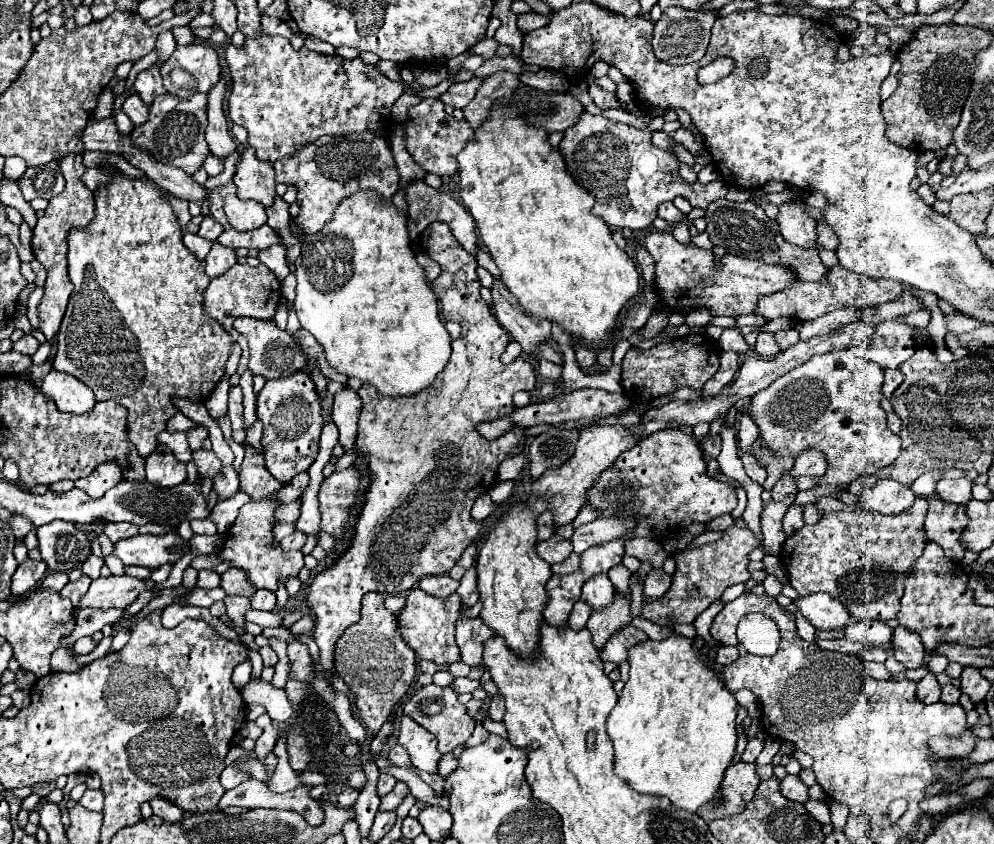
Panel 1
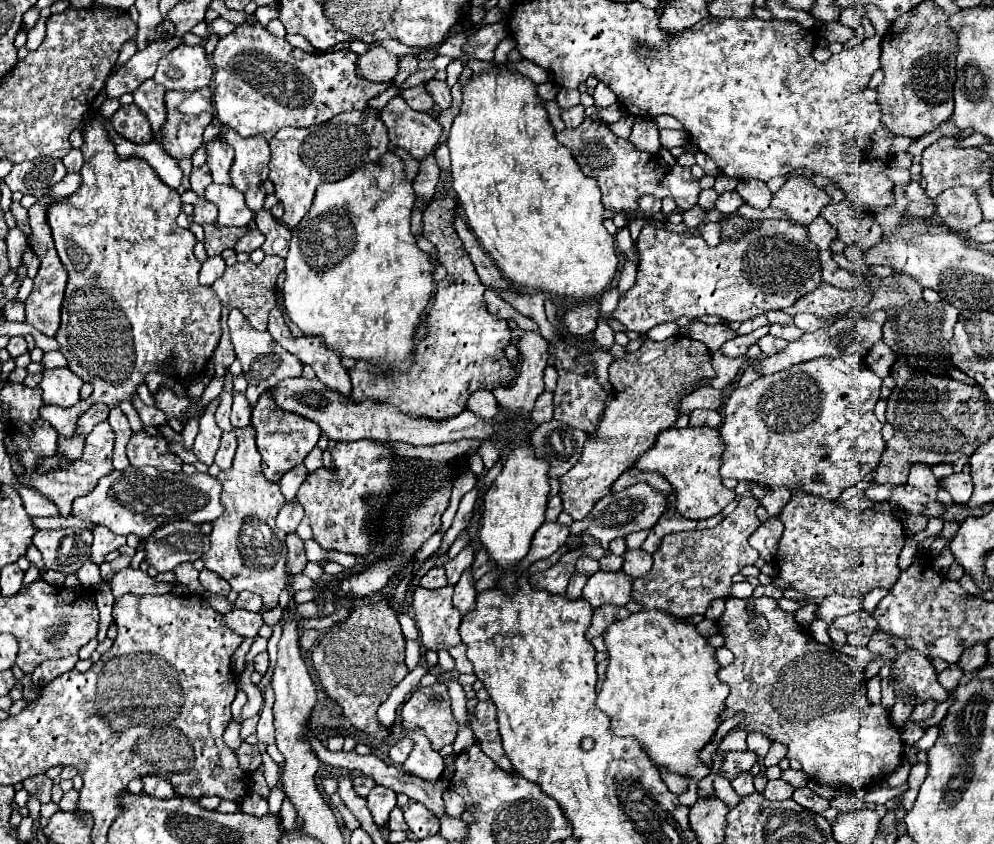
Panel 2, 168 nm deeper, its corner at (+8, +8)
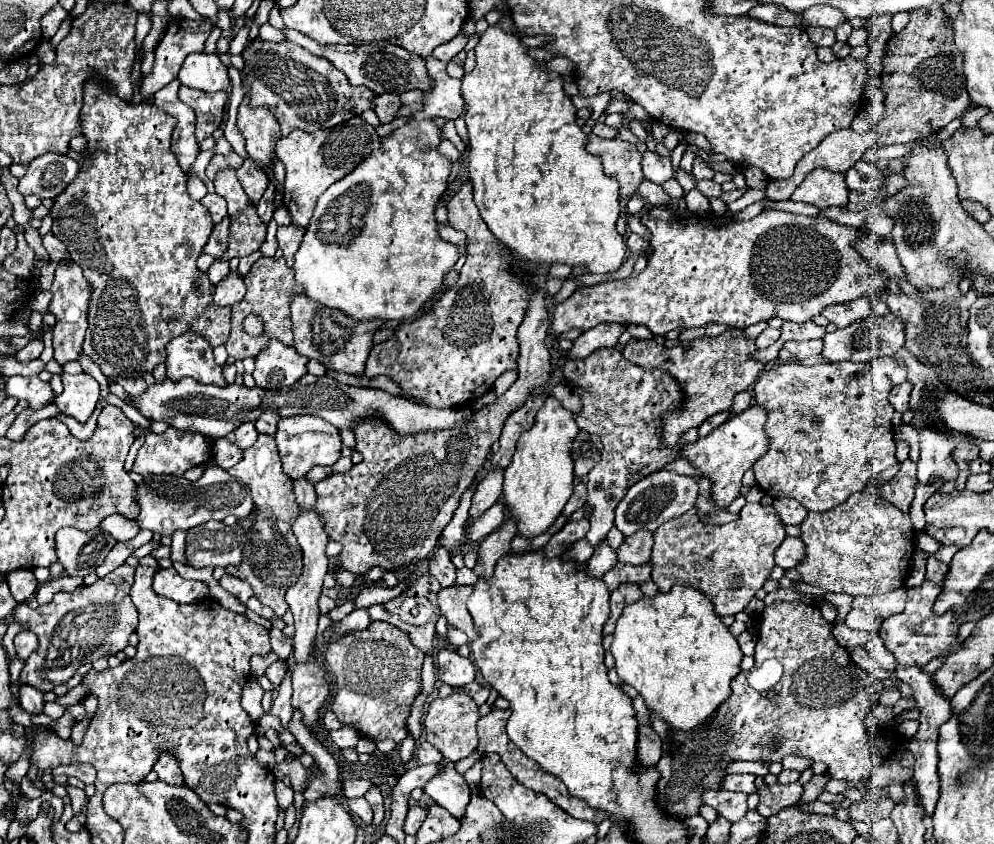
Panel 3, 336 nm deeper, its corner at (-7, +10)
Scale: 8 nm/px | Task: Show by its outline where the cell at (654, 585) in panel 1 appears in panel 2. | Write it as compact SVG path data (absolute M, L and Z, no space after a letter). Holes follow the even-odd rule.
M626 550L624 552L624 564L622 570L626 574L630 574L632 578L640 578L644 574L648 574L648 570L652 568L652 556L644 550Z

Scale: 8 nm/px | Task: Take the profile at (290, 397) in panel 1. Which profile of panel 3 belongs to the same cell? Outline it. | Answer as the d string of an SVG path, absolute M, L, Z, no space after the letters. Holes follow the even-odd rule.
M281 416L275 430L275 440L283 462L283 472L291 480L305 476L313 466L333 466L341 458L339 430L315 416Z

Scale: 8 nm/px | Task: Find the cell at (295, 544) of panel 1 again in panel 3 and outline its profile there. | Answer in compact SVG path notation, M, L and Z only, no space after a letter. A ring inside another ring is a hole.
M297 478L293 482L293 494L297 498L297 504L299 504L299 510L313 510L315 508L315 488L313 484L309 484L305 478Z

